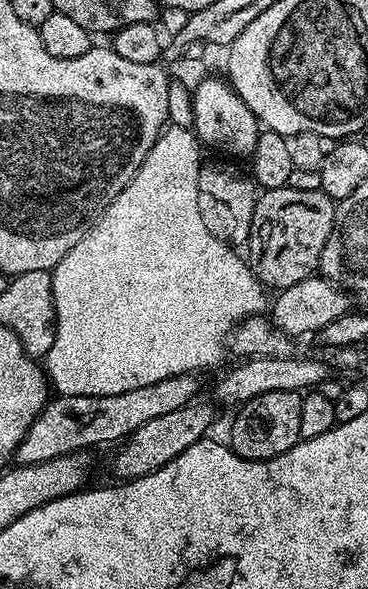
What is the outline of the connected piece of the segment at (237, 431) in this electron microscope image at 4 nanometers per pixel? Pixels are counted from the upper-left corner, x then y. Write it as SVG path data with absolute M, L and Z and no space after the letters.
M273 391L250 399L237 408L238 416L230 423L228 445L235 455L252 461L280 457L302 439L300 433L301 405L302 395L297 391Z

